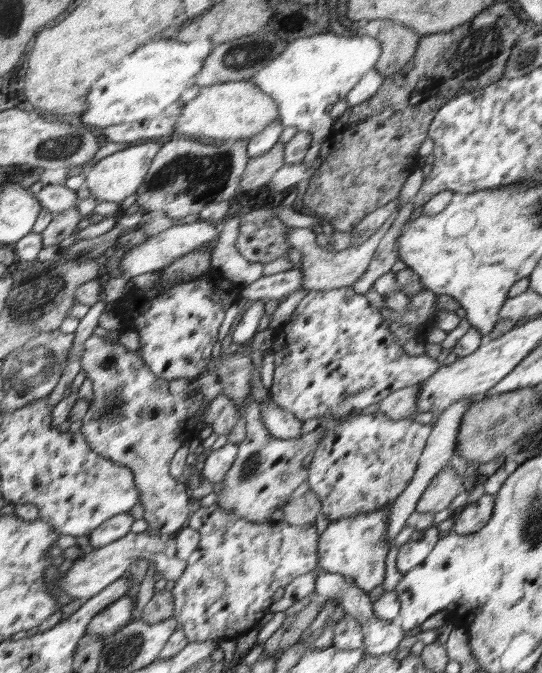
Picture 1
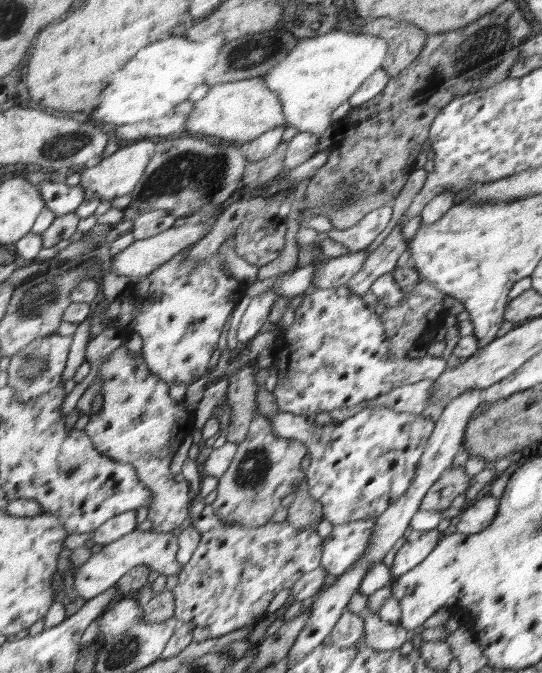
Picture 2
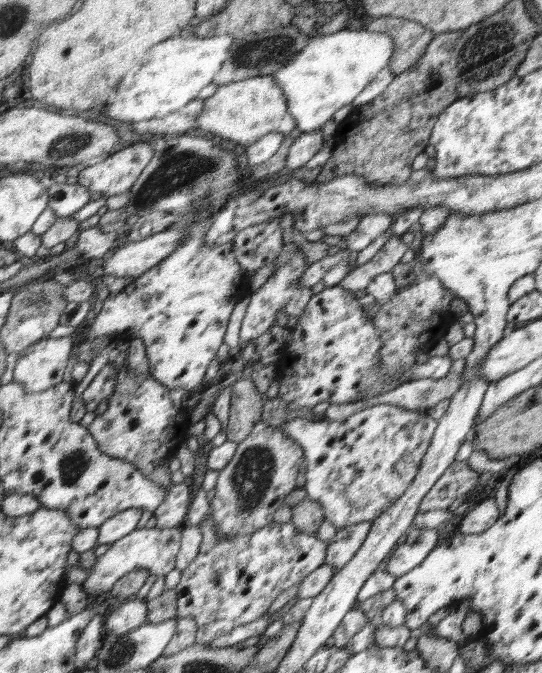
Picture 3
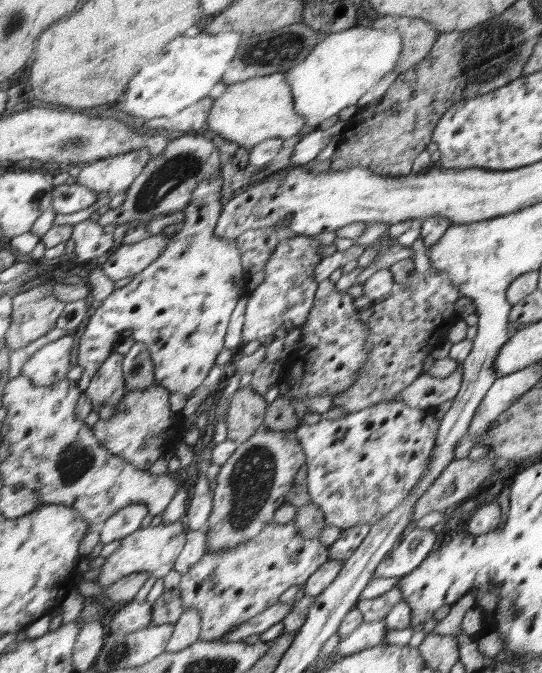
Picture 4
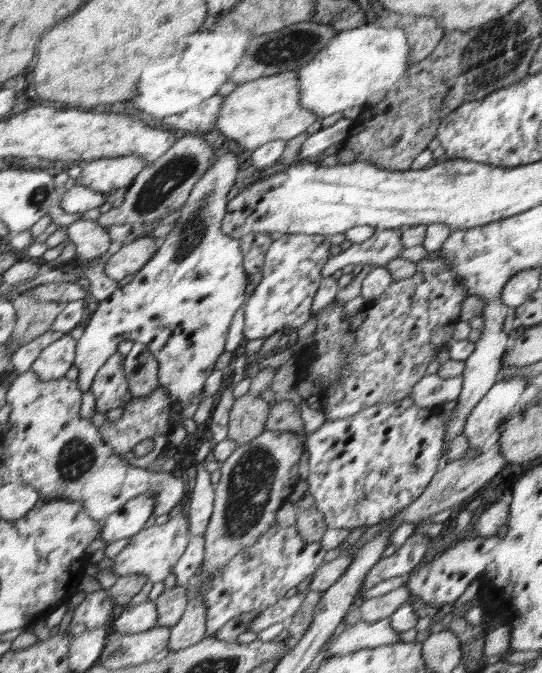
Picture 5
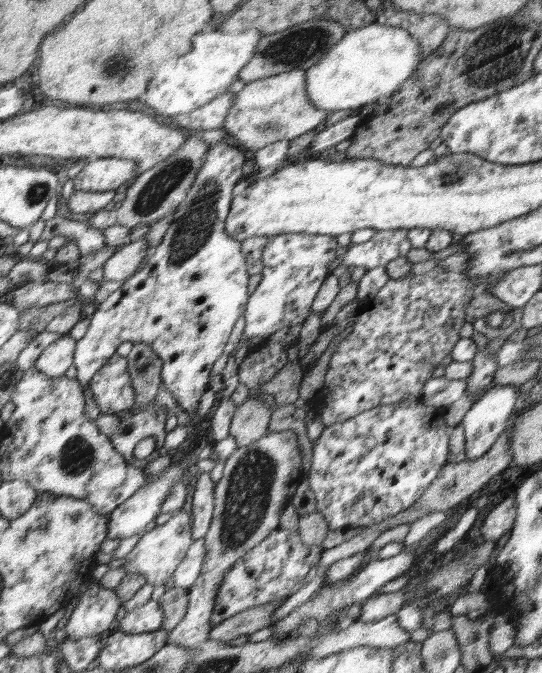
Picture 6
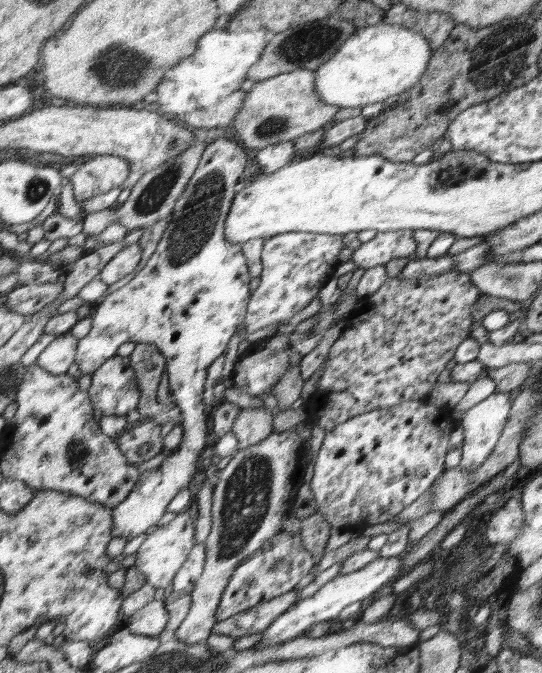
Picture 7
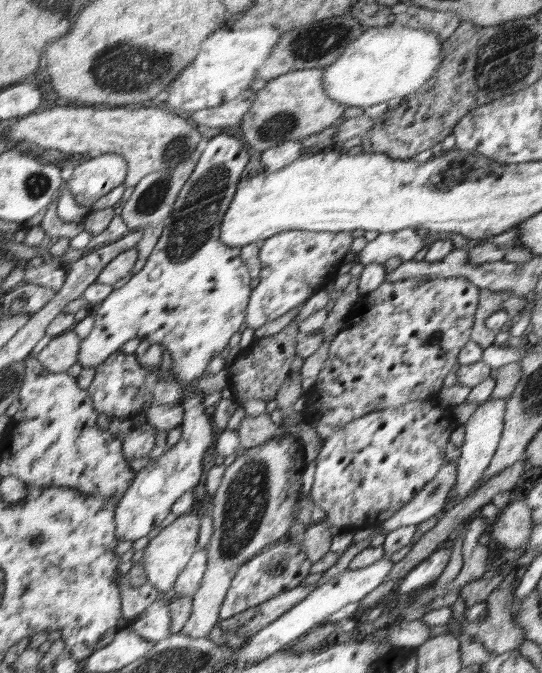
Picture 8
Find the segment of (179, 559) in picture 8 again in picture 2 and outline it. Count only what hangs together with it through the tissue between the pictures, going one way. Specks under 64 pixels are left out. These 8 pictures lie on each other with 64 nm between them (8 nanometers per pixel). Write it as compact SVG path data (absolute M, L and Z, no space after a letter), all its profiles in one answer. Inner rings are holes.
M138 531L129 532L122 538L107 544L100 552L90 556L82 566L75 569L74 590L85 600L99 597L104 590L116 586L131 569L138 565L146 565L152 571L159 572L164 576L179 574L183 566L178 561L178 531Z

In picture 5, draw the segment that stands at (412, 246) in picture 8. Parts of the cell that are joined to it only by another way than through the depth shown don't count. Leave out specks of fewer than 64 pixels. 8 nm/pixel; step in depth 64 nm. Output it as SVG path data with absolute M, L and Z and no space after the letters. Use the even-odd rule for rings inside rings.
M398 228L381 229L362 244L353 243L348 250L336 254L336 257L325 264L323 277L333 275L347 264L364 265L368 263L372 267L386 266L406 250L402 245L401 234L402 231Z

